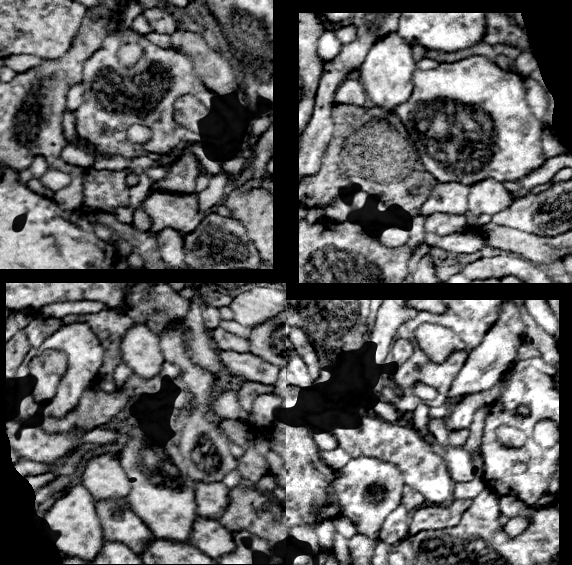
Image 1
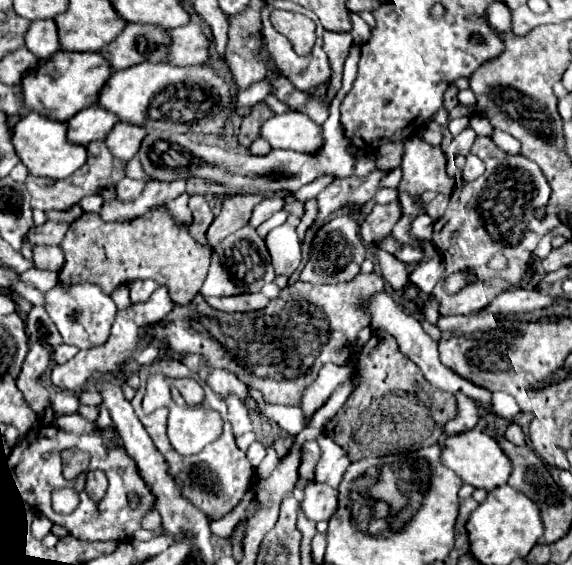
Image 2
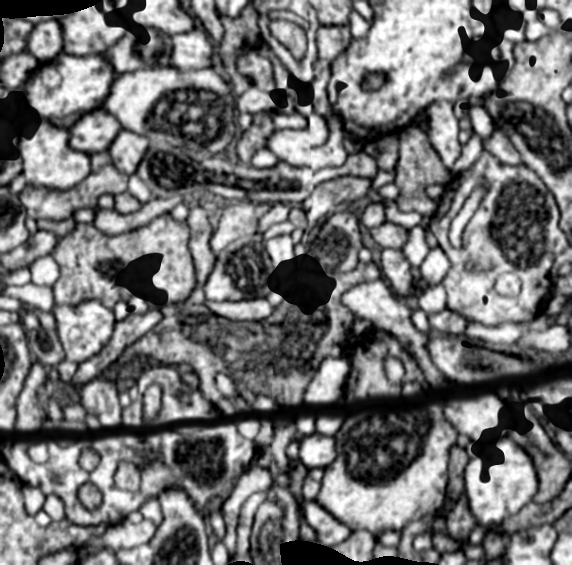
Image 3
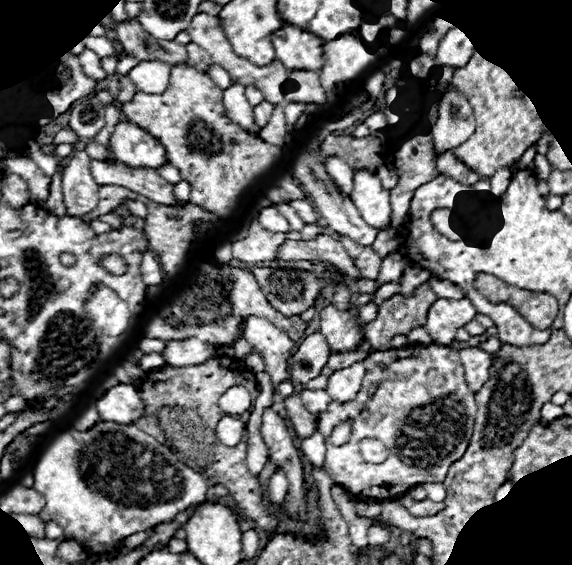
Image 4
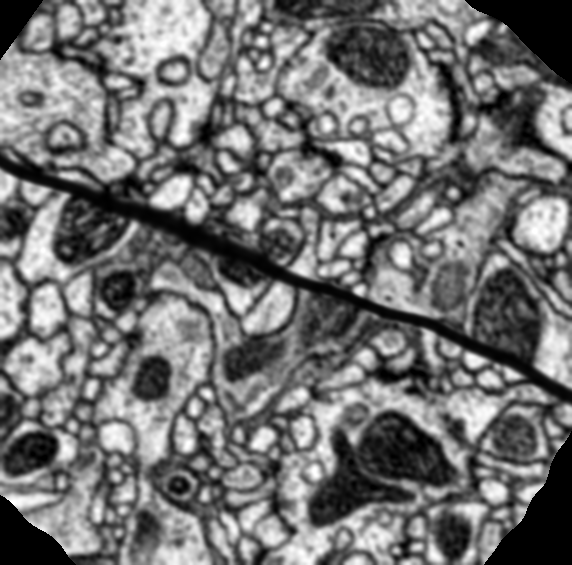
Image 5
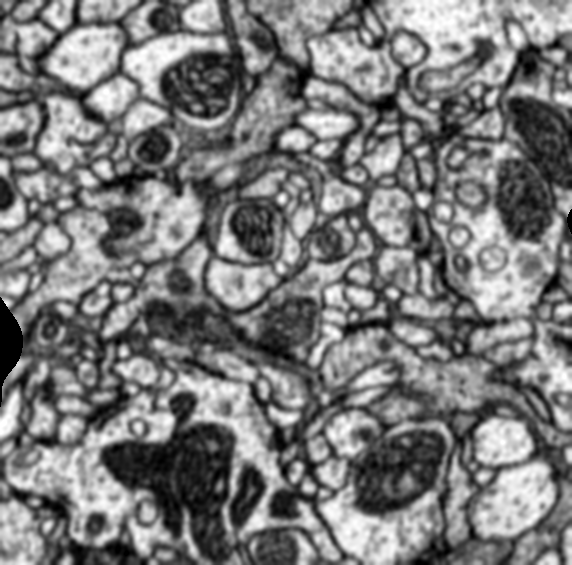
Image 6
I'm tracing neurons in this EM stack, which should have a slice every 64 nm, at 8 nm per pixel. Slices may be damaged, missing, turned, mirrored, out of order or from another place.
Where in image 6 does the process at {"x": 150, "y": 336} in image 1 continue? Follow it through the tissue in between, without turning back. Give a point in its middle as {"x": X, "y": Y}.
{"x": 324, "y": 125}

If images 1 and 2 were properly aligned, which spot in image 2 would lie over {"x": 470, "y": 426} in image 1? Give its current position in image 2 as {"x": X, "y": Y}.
{"x": 101, "y": 431}

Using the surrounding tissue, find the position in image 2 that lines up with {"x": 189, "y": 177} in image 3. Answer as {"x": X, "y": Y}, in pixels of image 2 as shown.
{"x": 193, "y": 164}

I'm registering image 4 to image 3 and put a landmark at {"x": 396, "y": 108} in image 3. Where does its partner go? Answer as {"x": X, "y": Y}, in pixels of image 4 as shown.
{"x": 442, "y": 261}

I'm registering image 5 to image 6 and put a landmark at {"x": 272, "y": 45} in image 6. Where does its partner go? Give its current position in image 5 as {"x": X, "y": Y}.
{"x": 89, "y": 173}

